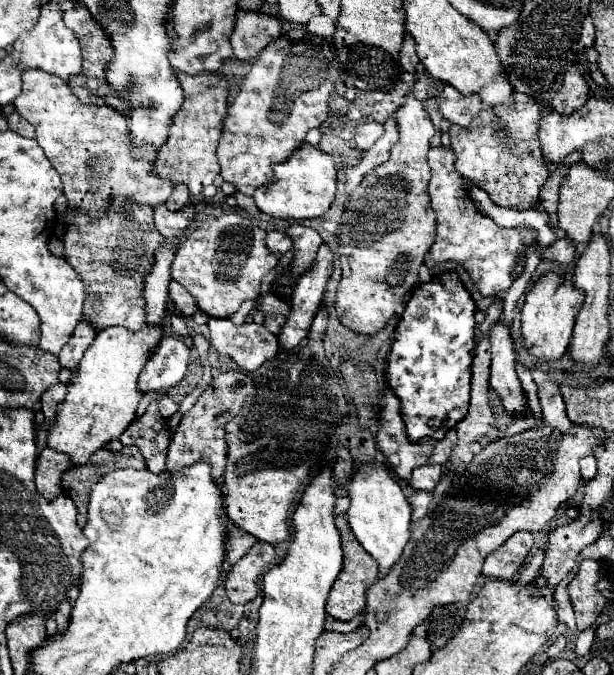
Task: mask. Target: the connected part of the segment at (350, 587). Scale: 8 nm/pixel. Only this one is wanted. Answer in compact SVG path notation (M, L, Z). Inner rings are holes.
M340 514L336 516L336 526L340 530L340 536L342 536L342 548L344 548L344 566L342 566L342 572L340 576L336 578L332 590L330 590L330 596L328 596L328 602L326 602L326 612L338 620L350 620L354 618L360 610L364 610L364 602L366 602L366 590L368 586L372 586L378 578L378 564L374 562L374 558L362 548L362 544L354 538L350 526L348 526L348 518L346 514Z

